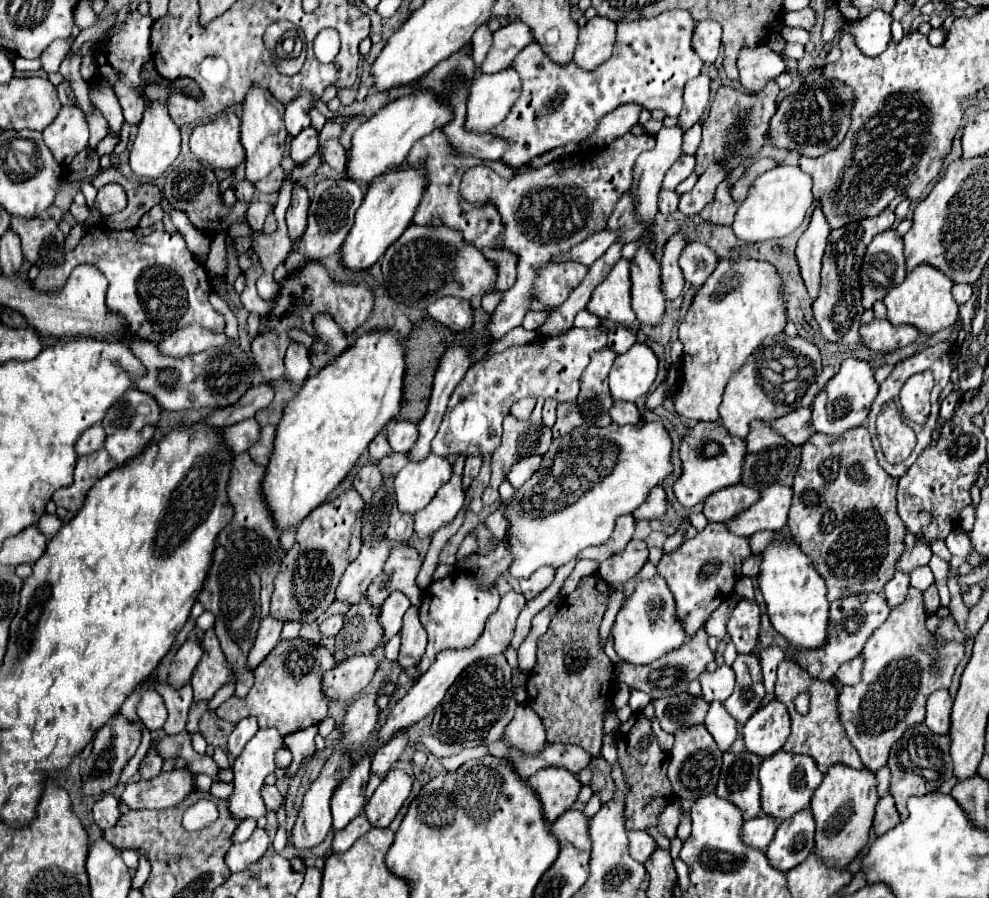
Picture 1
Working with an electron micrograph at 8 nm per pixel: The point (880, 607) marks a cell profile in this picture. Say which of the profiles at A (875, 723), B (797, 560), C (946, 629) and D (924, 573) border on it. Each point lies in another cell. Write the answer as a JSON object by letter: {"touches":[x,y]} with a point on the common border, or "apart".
{"A":{"touches":[874,631]},"B":{"touches":[827,634]},"C":"apart","D":"apart"}

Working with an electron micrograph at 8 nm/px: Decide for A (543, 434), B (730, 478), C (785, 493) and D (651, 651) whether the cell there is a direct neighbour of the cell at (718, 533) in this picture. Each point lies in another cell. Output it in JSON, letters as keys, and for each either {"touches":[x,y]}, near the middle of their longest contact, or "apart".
{"A":"apart","B":"apart","C":{"touches":[735,532]},"D":{"touches":[675,603]}}

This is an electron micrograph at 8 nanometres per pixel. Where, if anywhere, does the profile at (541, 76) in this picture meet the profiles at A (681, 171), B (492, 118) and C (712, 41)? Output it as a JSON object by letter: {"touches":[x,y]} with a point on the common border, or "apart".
{"A":"apart","B":{"touches":[515,100]},"C":{"touches":[693,48]}}

